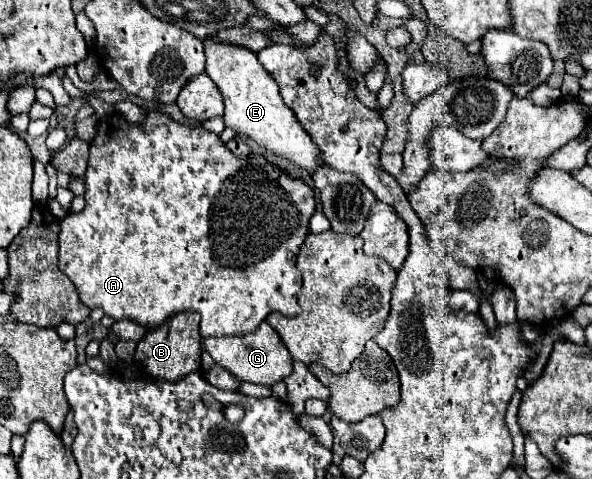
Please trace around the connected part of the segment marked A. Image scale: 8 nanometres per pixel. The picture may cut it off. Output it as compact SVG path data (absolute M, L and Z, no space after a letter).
M145 111L143 123L129 123L121 113L111 113L107 117L101 117L97 123L97 135L91 141L91 153L89 153L89 167L85 171L85 209L81 213L69 213L59 225L59 269L75 283L79 299L87 303L89 309L101 307L105 309L105 315L119 319L131 319L137 321L149 329L155 329L161 325L169 315L175 315L179 311L199 311L201 313L201 335L245 335L259 327L261 321L273 311L295 317L299 315L301 307L297 305L297 293L301 289L301 273L295 267L299 249L309 235L309 219L315 213L315 193L313 189L299 177L285 173L283 181L283 169L277 165L271 165L263 155L249 153L245 159L233 155L227 151L225 143L219 139L219 135L203 129L203 127L187 127L177 121L173 121L169 115L159 111Z

